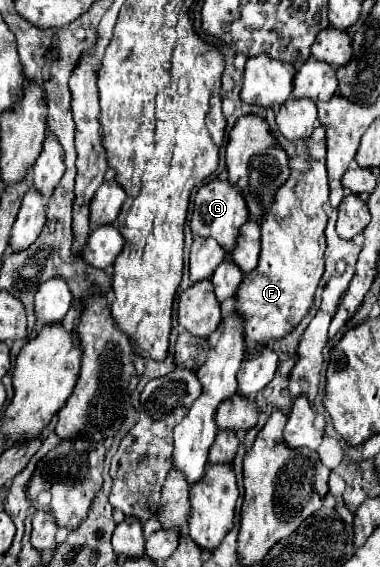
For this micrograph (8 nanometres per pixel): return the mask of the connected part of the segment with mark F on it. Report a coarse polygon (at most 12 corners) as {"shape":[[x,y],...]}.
{"shape":[[325,127],[295,143],[235,295],[245,345],[291,333],[325,263]]}

